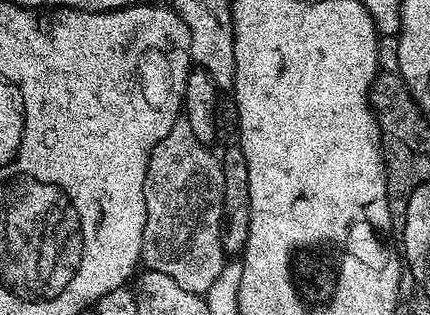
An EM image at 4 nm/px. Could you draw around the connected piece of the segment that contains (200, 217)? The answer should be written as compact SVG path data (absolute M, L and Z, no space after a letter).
M180 117L166 137L157 141L145 173L145 233L141 263L146 270L173 277L181 289L206 296L225 266L223 206L225 173L218 154L197 141L193 125Z

